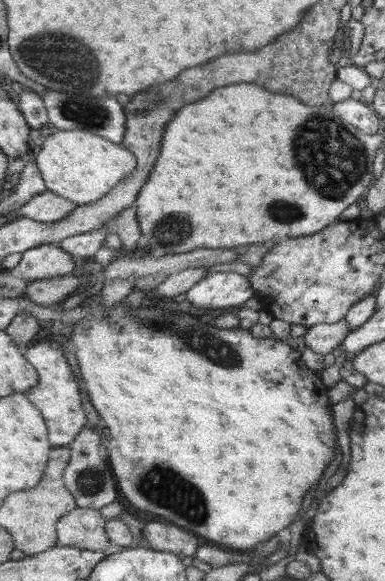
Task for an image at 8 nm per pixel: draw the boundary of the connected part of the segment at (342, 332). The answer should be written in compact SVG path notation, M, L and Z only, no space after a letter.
M339 320L333 324L319 323L306 327L303 335L305 346L317 354L329 354L338 352L344 336L348 333L347 323Z

